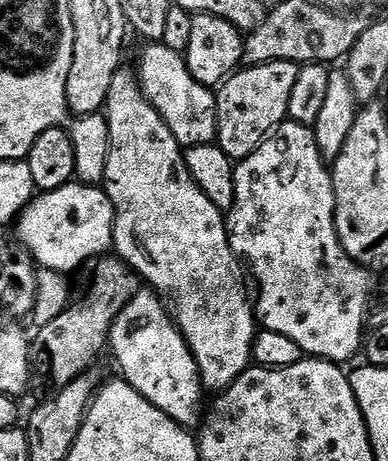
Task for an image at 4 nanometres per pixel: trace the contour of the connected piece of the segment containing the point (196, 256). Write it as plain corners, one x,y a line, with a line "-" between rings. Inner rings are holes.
121,66
117,70
117,74
113,74
113,86
109,86
105,115
109,122
111,149
109,150
109,166
105,166
103,184
105,185
107,197
111,199
111,205
115,211
114,251
117,253
118,259
124,260
132,270
139,273
140,277
142,277
146,283
148,280
148,282
152,284
148,285
150,285
160,297
166,298
169,301
170,307
173,309
173,319
175,323
179,325
179,333
185,338
185,342
197,362
197,370
199,371
199,377
201,378
204,389
206,389
208,393
215,392
214,394
222,394
226,392
229,386
233,386
233,382
237,382
237,378
240,374
252,367
253,349
257,335
257,317
253,307
253,300
252,297
247,297
247,284
243,281
245,268
239,257
235,255
235,251
231,249
231,240
227,236
225,214
221,210
217,210
217,206
213,206
213,202
209,202
209,198
205,198
205,194
197,186
197,182
193,182
193,178
185,166
185,158
183,157
184,149
177,142
177,138
173,138
173,130
169,130
169,126
165,126
161,114
157,114
155,107
145,98
143,88
139,84
138,75
136,75
132,69
130,72
127,66

